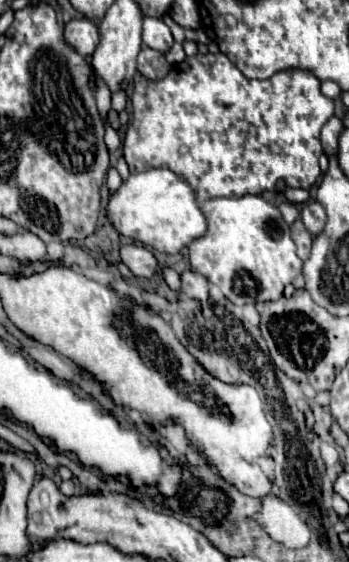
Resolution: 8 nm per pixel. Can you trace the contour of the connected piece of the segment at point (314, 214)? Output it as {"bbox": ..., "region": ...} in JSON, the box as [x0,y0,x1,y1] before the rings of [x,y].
{"bbox":[300,200,326,236],"region":[[[308,200],[304,206],[302,206],[302,212],[300,212],[300,218],[306,226],[306,230],[312,234],[312,236],[318,236],[326,224],[326,212],[322,208],[320,202],[316,200]]]}

